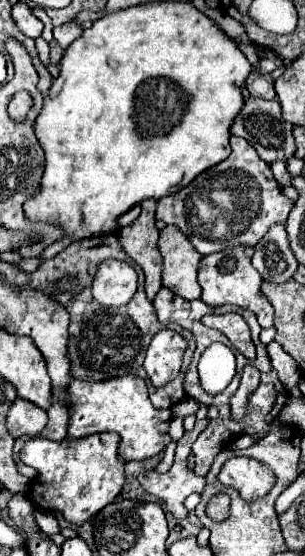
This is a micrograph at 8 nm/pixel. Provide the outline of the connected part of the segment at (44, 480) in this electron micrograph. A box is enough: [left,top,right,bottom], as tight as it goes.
[20,433,126,525]

